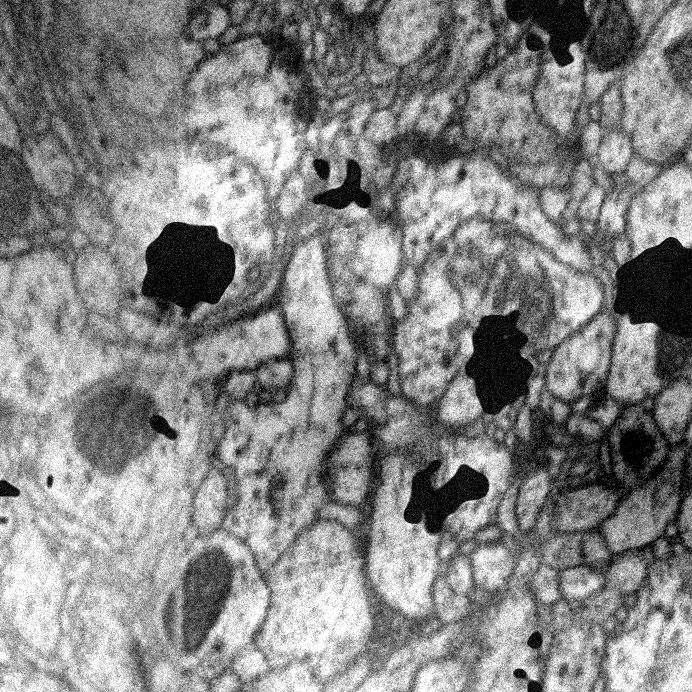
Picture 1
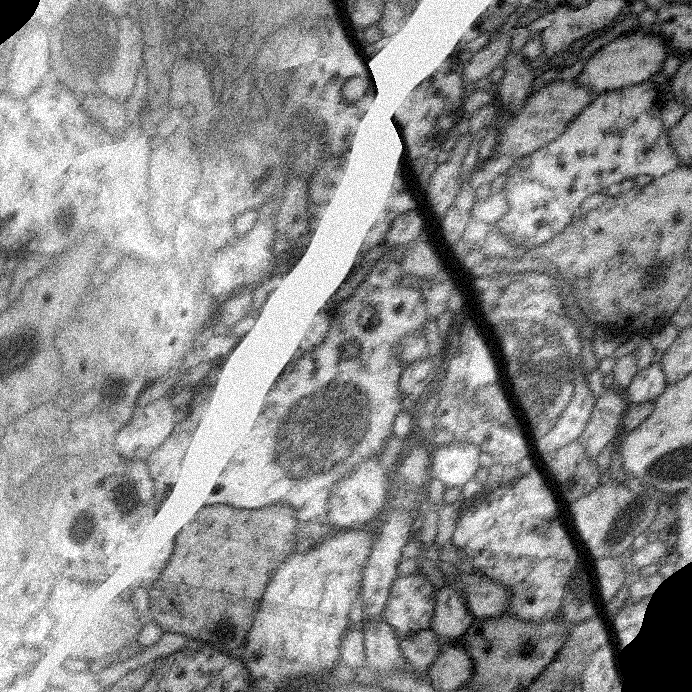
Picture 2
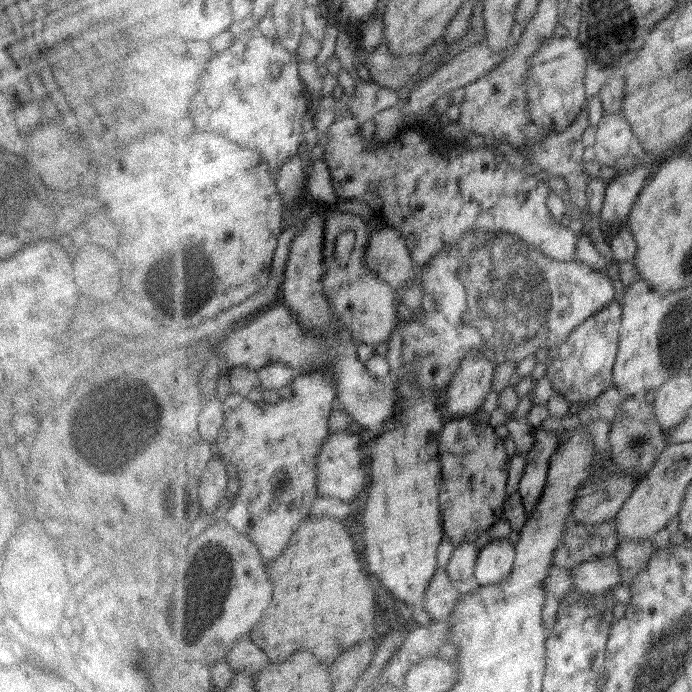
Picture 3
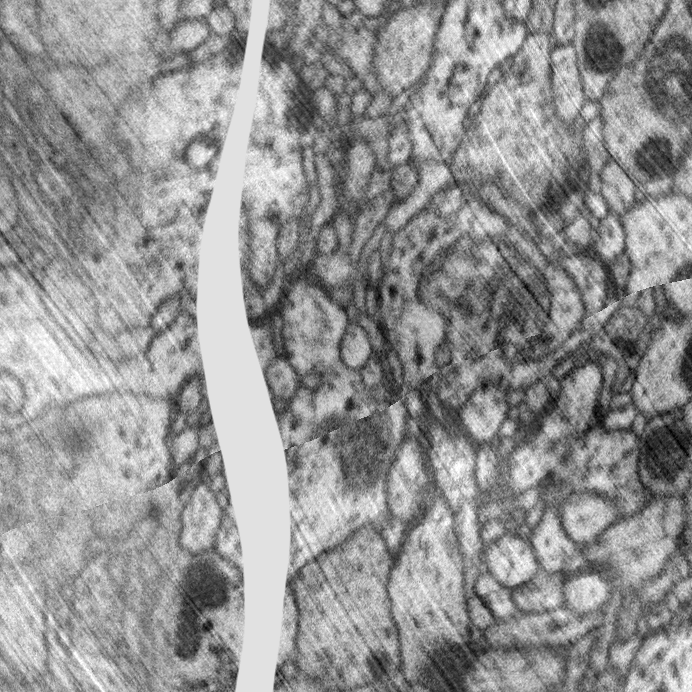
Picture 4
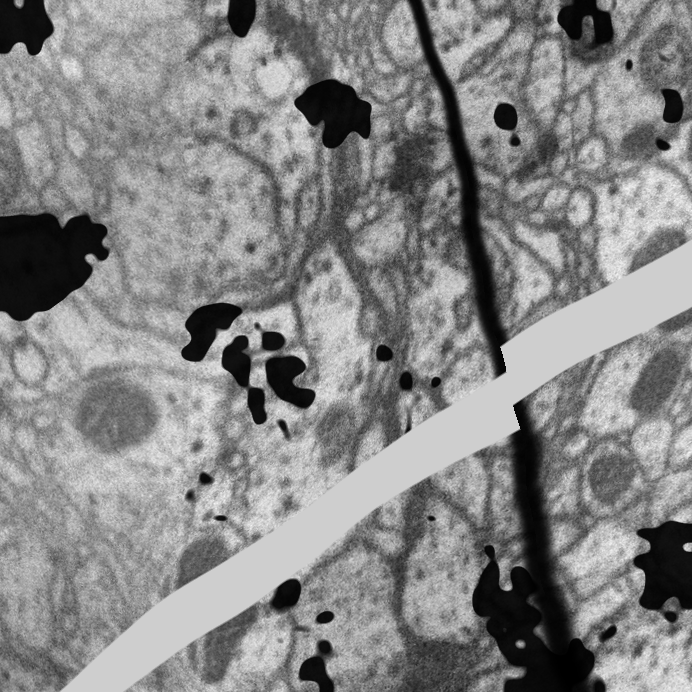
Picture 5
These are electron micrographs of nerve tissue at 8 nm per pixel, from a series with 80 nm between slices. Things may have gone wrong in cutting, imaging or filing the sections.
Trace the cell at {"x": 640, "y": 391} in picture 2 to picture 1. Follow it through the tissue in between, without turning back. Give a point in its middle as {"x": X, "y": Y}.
{"x": 613, "y": 219}

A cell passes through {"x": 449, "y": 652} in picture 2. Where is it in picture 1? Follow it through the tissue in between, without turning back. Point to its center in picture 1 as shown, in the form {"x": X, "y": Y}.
{"x": 577, "y": 583}

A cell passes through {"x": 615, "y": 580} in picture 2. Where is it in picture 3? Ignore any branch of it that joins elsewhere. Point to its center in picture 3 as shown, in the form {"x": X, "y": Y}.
{"x": 673, "y": 402}

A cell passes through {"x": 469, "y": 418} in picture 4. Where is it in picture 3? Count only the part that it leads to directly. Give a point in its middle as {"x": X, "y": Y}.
{"x": 471, "y": 385}

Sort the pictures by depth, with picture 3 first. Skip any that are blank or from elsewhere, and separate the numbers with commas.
3, 1, 5, 4, 2

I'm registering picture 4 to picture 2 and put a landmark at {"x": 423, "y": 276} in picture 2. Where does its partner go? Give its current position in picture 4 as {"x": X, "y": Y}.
{"x": 325, "y": 288}

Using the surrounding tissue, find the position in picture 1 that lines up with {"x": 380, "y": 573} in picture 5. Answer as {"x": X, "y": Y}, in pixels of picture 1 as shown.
{"x": 347, "y": 555}

